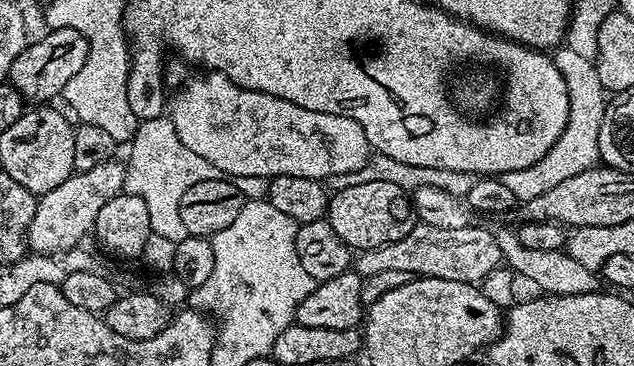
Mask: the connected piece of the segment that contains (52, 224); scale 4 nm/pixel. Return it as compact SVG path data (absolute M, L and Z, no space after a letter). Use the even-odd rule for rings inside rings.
M113 159L102 163L102 167L93 167L91 171L73 172L66 183L58 183L54 191L43 194L37 200L36 214L28 228L26 245L36 253L64 253L72 249L84 236L93 232L98 211L110 199L118 196L124 188L125 166Z

